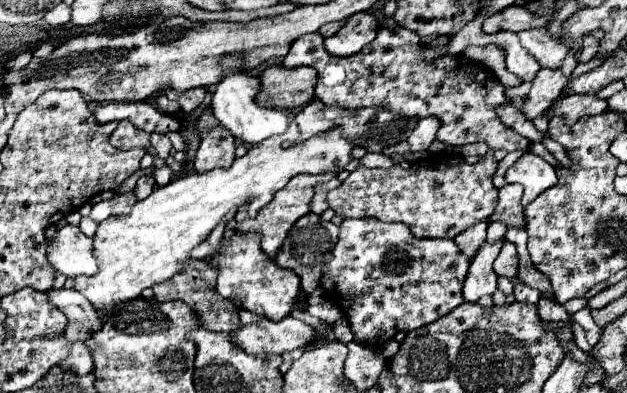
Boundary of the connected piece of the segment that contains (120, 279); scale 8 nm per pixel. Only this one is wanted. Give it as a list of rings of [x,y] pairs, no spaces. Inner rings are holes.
[[[336,126],[290,148],[276,146],[276,138],[268,138],[236,158],[230,168],[214,168],[204,174],[174,178],[168,186],[156,188],[146,200],[136,202],[128,216],[114,216],[98,224],[94,236],[98,274],[92,278],[78,276],[74,288],[98,310],[112,310],[138,298],[144,288],[164,282],[184,270],[192,260],[190,252],[210,236],[230,210],[248,204],[248,214],[254,218],[296,174],[332,172],[338,176],[352,160],[352,148],[354,146],[342,136],[342,128]]]

